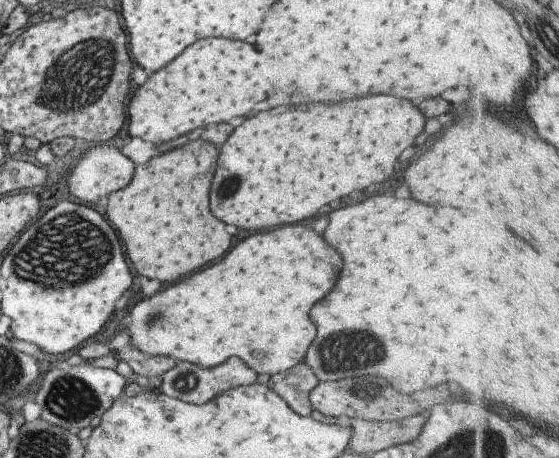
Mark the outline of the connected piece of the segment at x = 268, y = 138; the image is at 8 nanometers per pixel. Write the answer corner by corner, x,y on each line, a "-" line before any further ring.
366,96
348,100
348,104
278,106
258,112
234,128
220,148
210,186
210,212
224,224
232,224
240,230
262,230
306,220
322,206
348,196
352,190
384,182
390,176
396,158
414,144
422,126
422,112
408,100
394,96

